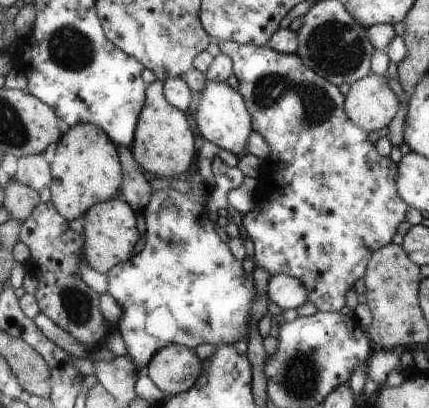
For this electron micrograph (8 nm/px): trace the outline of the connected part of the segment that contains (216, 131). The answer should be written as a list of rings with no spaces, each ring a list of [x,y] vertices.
[[[207,81],[206,87],[200,93],[201,100],[197,107],[197,112],[192,118],[195,119],[195,126],[203,139],[212,141],[224,151],[230,151],[238,159],[249,152],[249,137],[255,129],[253,126],[253,116],[250,115],[244,96],[238,90],[234,90],[228,85],[222,85],[218,81]]]

